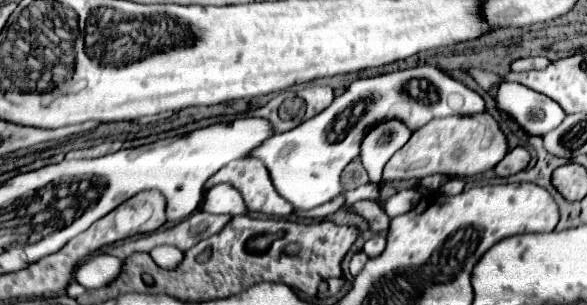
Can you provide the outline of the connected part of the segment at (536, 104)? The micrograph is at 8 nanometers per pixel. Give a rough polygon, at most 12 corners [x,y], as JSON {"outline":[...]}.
{"outline":[[502,83],[496,109],[530,135],[566,117],[556,101],[520,83]]}

